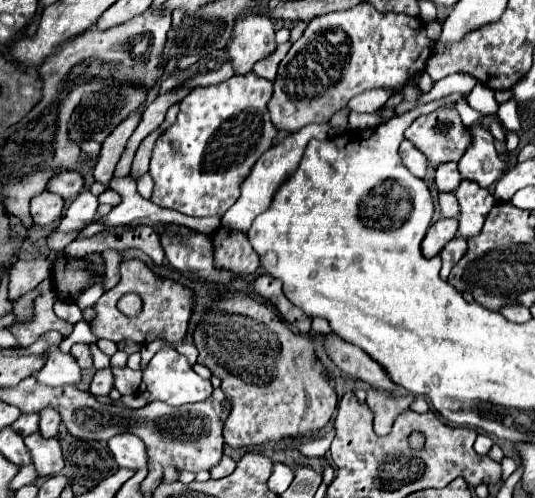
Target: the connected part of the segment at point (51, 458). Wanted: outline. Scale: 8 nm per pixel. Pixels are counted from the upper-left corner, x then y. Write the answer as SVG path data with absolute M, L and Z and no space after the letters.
M34 432L26 436L24 442L32 454L32 464L36 466L40 478L56 476L64 468L62 448L56 438L44 438L40 432Z

